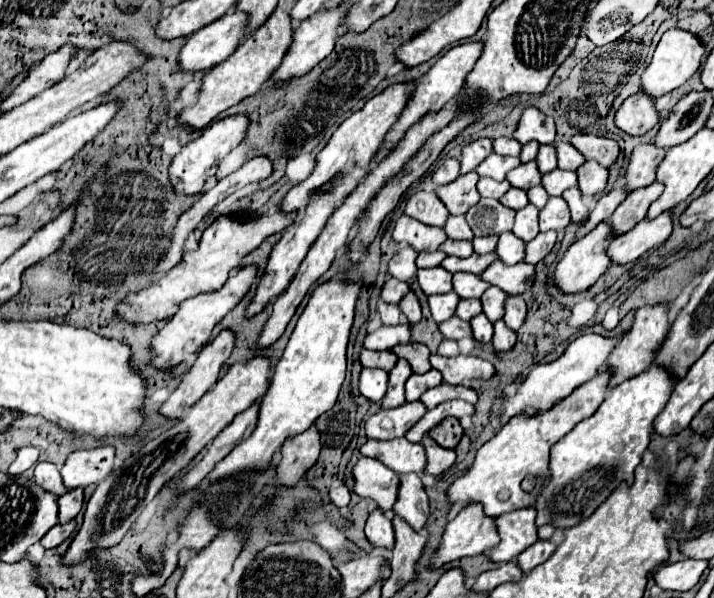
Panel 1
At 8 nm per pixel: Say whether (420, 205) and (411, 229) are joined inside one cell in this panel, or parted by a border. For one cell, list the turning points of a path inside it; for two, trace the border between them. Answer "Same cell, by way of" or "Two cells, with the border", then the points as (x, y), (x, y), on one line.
Two cells, with the border (405, 213), (408, 216), (410, 216), (410, 218), (419, 220), (422, 224), (427, 224), (428, 226), (440, 228), (444, 227)

